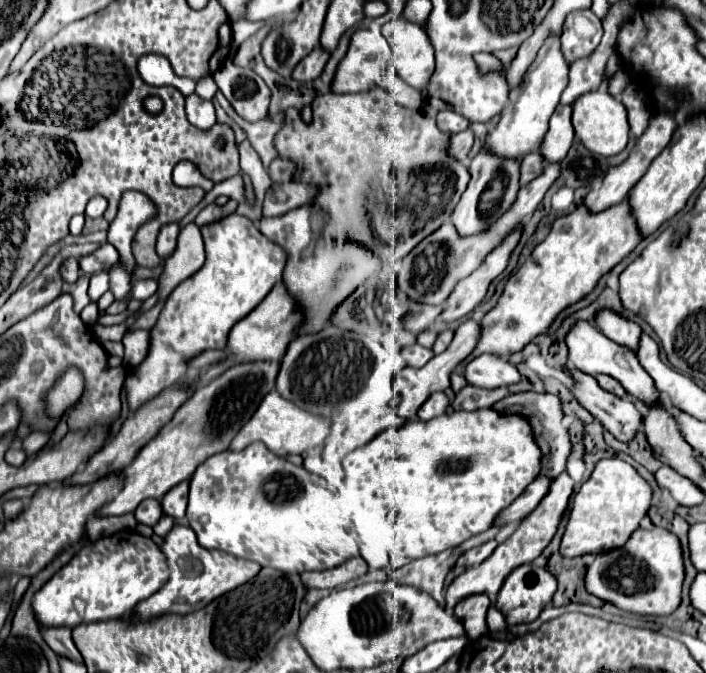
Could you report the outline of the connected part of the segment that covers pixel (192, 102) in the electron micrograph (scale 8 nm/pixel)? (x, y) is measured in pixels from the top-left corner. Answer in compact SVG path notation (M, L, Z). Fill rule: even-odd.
M198 94L186 96L186 116L188 116L188 122L200 130L208 130L216 124L216 112L212 102L200 98Z

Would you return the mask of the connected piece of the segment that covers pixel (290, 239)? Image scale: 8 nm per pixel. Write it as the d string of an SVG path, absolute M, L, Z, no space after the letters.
M306 204L300 208L294 208L282 216L276 218L260 218L260 232L278 244L286 252L286 266L284 266L284 282L290 290L290 294L296 298L296 302L302 306L304 312L304 324L300 328L300 334L312 334L322 330L322 326L330 320L336 306L354 292L364 280L370 280L376 276L376 272L382 268L382 260L366 252L362 246L356 244L332 244L322 232L324 224L318 228L314 226L314 212L318 208Z

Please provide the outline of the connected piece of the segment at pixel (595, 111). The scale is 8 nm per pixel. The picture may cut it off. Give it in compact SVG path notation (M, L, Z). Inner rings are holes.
M596 90L590 94L584 94L578 98L578 102L572 104L572 124L576 130L576 136L582 140L582 144L596 154L602 156L614 156L622 152L628 144L628 116L626 108L620 100L610 96L604 90Z

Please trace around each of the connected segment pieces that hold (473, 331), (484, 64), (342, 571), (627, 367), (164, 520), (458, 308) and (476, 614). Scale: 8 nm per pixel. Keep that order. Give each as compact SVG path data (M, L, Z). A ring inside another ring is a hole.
M474 318L462 322L454 334L454 340L452 344L438 356L434 356L424 368L404 368L396 378L394 378L394 398L392 398L392 408L396 410L398 416L402 418L414 418L418 408L426 402L426 398L432 394L432 392L438 392L438 390L446 390L450 386L450 374L472 354L474 346L478 344L478 338L480 338L480 322L476 322Z
M478 52L478 54L474 54L474 60L478 62L478 66L480 66L482 70L498 70L498 68L502 68L502 64L500 64L492 54L488 54L488 52Z
M356 556L356 558L350 558L346 560L344 564L336 566L336 568L330 568L330 570L324 570L324 572L304 572L302 574L302 582L306 582L308 588L338 588L354 578L360 578L368 572L368 564Z
M578 320L566 334L566 346L570 350L570 366L574 366L590 376L596 376L602 372L612 378L618 378L618 382L626 388L626 392L636 396L636 400L644 406L660 400L660 392L654 386L654 380L640 366L636 354L632 350L626 350L626 346L618 346L616 342L610 342L594 324L590 324L586 320Z
M164 514L164 516L158 520L158 524L154 526L154 534L158 534L158 536L162 536L162 538L164 538L164 536L170 532L170 528L172 528L174 524L176 524L176 520Z
M520 228L514 230L496 250L492 250L486 258L486 262L474 270L468 278L460 280L456 284L456 288L452 290L450 298L446 300L446 306L440 314L440 320L444 322L454 322L466 314L470 314L486 296L490 282L504 272L504 268L508 266L508 258L512 254L512 250L516 248L520 240Z
M472 594L470 598L462 598L462 602L454 606L454 614L464 624L468 638L476 640L488 632L488 626L486 626L488 606L490 606L490 600L486 594Z

